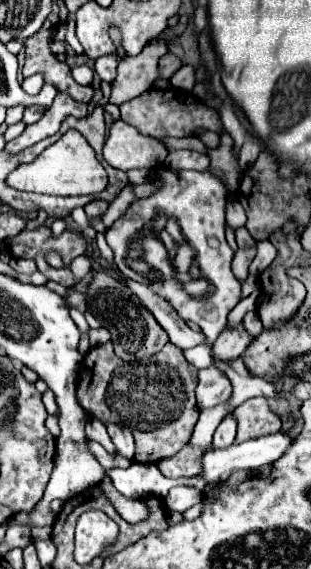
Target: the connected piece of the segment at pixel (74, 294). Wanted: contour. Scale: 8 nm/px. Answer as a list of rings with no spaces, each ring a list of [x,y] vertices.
[[[74,287],[67,288],[68,290],[68,299],[67,302],[72,306],[78,309],[81,312],[87,311],[86,296],[76,290]]]

